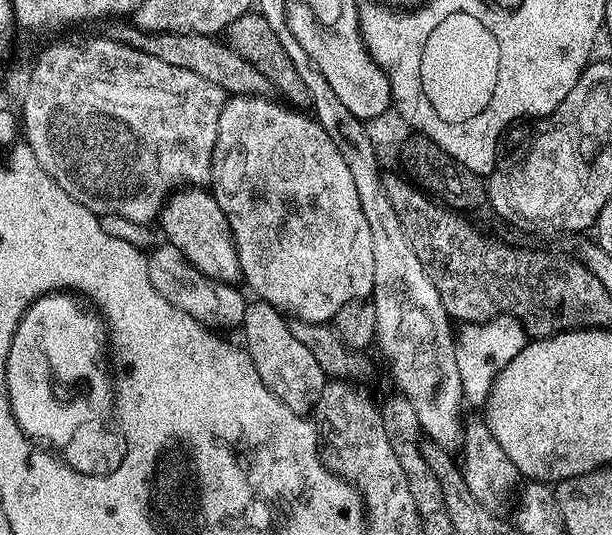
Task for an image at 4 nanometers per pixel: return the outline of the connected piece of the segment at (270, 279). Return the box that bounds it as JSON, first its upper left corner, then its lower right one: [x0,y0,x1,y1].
[215,95,375,324]

